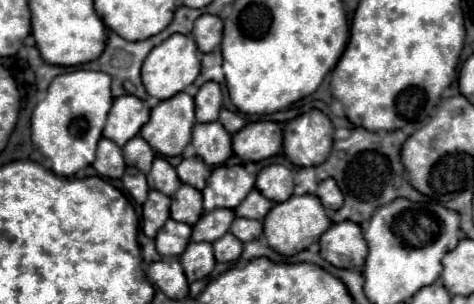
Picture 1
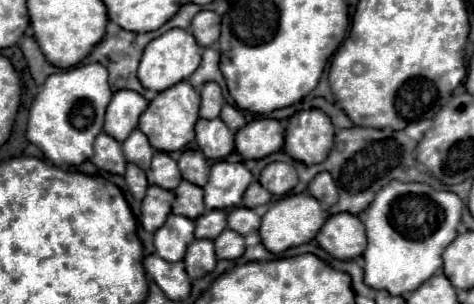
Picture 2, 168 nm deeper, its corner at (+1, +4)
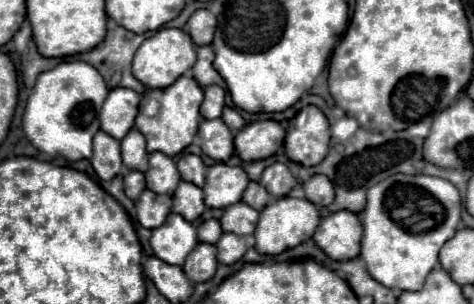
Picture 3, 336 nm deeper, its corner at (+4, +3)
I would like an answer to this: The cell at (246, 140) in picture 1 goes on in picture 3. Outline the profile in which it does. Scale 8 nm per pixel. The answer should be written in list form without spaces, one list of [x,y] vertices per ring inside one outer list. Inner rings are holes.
[[[278,121],[248,123],[234,137],[236,155],[242,161],[258,161],[274,155],[284,143],[284,129]]]

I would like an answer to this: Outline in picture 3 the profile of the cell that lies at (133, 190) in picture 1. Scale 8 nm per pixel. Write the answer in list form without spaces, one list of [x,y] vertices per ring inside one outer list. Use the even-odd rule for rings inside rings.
[[[126,171],[124,173],[124,189],[126,189],[126,195],[132,201],[136,201],[140,197],[140,193],[146,189],[144,173],[140,173],[140,171]]]

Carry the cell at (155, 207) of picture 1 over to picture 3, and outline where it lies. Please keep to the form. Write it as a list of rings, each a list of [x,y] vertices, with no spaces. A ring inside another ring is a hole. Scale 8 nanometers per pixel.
[[[144,191],[140,199],[136,201],[138,209],[138,221],[146,229],[156,229],[164,219],[168,217],[172,209],[172,197],[170,195],[156,195],[154,191]]]

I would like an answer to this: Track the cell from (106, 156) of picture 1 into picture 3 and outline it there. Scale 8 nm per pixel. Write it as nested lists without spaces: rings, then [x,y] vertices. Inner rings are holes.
[[[98,131],[94,139],[94,155],[90,163],[100,179],[114,179],[118,173],[124,171],[120,159],[120,141],[112,139],[104,131]]]

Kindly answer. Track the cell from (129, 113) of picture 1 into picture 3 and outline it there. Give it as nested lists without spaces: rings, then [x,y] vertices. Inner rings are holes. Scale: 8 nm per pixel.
[[[124,87],[112,89],[100,113],[100,129],[118,141],[124,139],[124,135],[134,127],[138,103],[140,95],[136,91]]]

